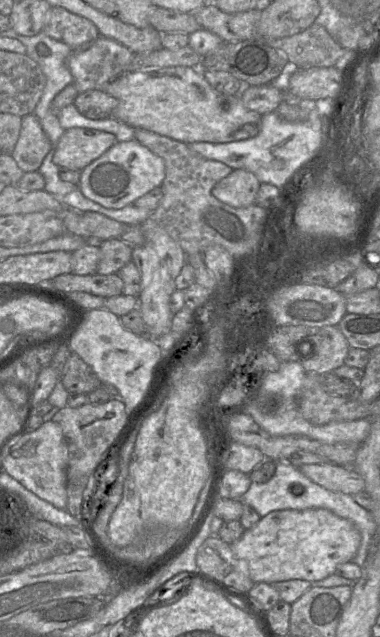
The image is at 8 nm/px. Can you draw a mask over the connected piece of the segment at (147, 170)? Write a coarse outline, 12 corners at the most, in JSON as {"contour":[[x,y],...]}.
{"contour":[[136,139],[80,172],[84,196],[121,209],[161,187],[165,161]]}

